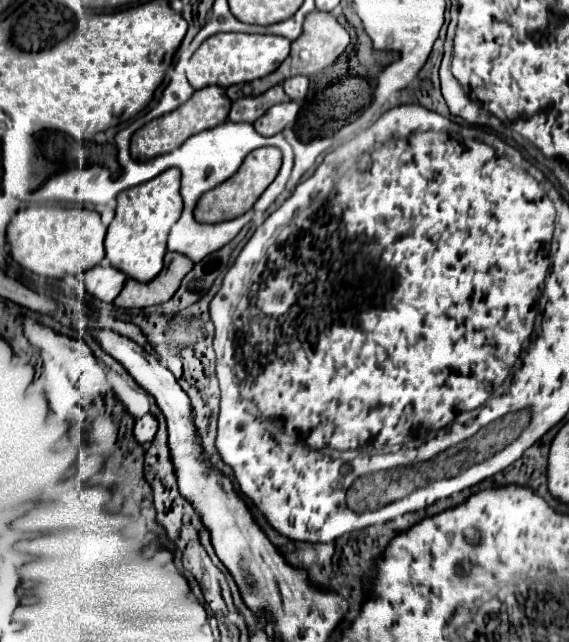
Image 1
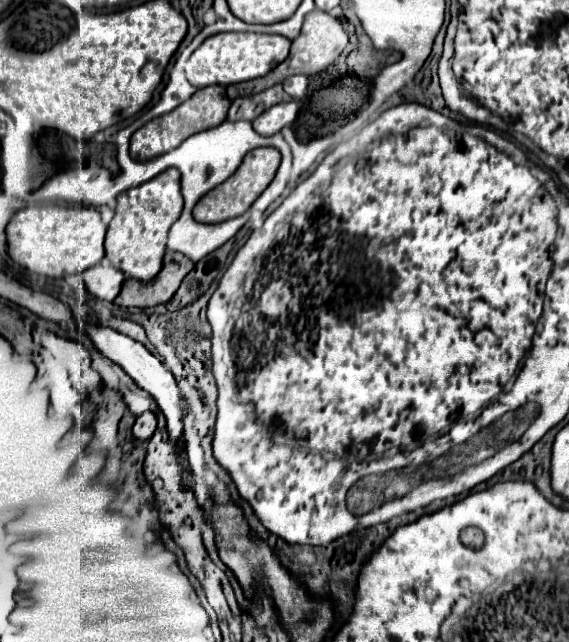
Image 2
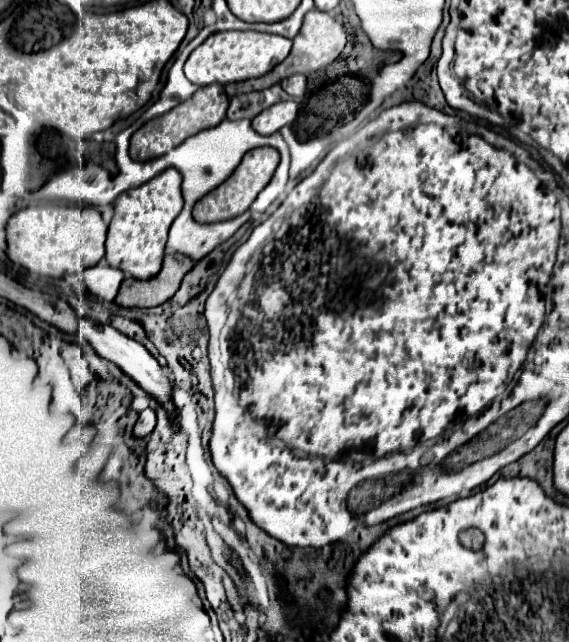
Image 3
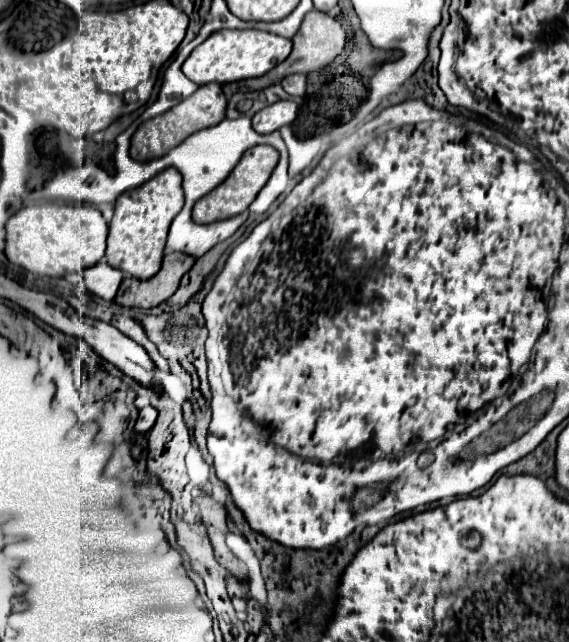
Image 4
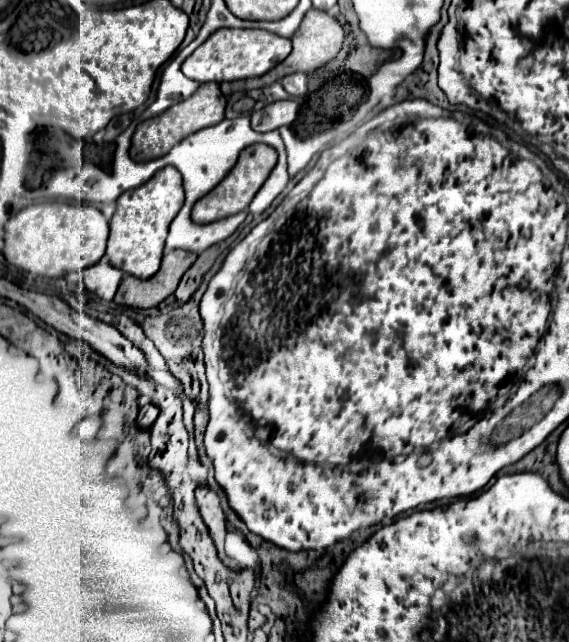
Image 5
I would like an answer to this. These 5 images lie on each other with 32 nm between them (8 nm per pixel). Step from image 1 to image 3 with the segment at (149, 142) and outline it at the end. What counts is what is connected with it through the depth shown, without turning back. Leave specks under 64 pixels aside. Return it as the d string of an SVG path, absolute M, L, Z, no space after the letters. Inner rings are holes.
M212 84L212 86L198 88L192 98L188 98L182 104L178 104L168 114L152 118L140 130L136 130L132 134L132 138L130 138L130 156L134 160L152 160L152 158L158 158L160 154L170 152L172 148L182 144L188 136L192 136L192 134L196 134L200 130L218 126L226 118L228 104L230 104L230 100L228 100L228 96L224 92L224 86Z

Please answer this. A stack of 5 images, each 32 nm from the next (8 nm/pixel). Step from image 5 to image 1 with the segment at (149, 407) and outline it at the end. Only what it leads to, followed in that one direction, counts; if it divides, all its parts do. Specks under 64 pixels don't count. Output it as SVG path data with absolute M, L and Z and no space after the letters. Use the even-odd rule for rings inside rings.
M146 414L146 416L142 416L140 420L136 420L134 436L136 436L138 444L148 444L148 442L154 440L156 430L158 430L158 420L156 420L152 414Z

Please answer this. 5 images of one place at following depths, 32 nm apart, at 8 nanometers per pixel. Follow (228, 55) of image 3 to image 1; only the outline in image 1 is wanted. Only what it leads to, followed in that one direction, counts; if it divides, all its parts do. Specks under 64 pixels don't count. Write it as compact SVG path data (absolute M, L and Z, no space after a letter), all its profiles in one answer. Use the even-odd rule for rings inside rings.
M224 32L210 36L190 58L188 62L188 82L194 90L206 86L234 86L242 82L252 82L272 74L290 54L290 40L274 34L242 34L242 32Z

